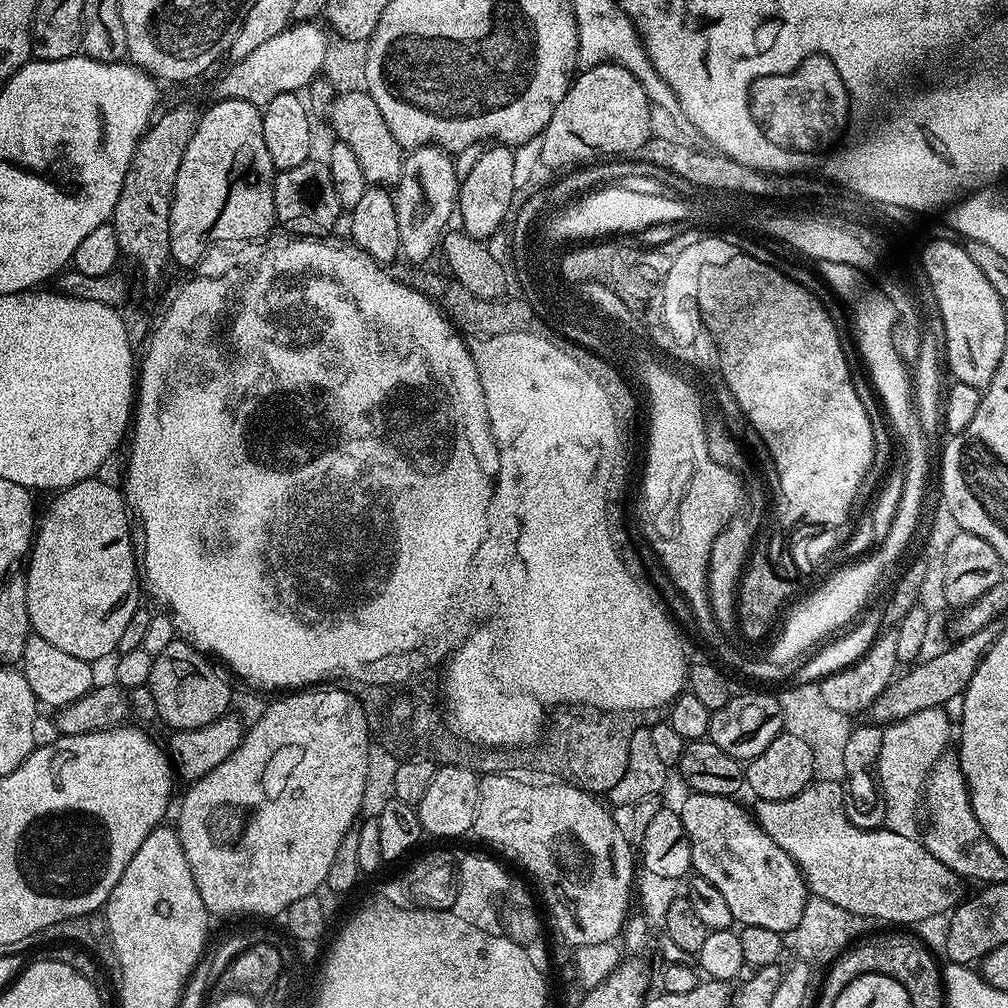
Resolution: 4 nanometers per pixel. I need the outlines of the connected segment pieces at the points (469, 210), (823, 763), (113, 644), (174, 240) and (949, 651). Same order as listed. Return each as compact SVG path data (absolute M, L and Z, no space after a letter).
M488 146L484 153L468 168L468 173L463 173L460 181L460 195L458 197L458 220L461 220L462 231L467 236L472 236L481 242L487 241L487 236L492 236L500 228L504 219L509 219L508 207L512 204L512 195L517 195L518 189L514 184L514 162L515 154L508 146Z
M819 683L788 686L784 693L779 693L780 709L784 719L783 731L802 738L814 754L814 770L821 780L843 781L846 777L846 738L850 738L853 725L849 717L822 702Z
M93 478L91 480L83 480L77 484L71 484L69 488L57 491L56 496L52 500L52 505L48 509L43 509L42 515L38 520L38 527L34 533L30 555L26 560L26 568L28 564L28 573L23 577L26 582L26 606L30 610L30 622L32 623L32 631L37 636L41 636L46 642L50 642L50 646L58 646L58 650L62 650L65 654L72 655L73 658L82 658L89 662L97 662L103 656L111 657L118 649L118 638L122 638L122 633L126 631L126 626L130 622L130 618L134 618L137 608L141 607L140 600L140 584L138 579L138 552L132 549L132 532L128 529L128 516L130 517L130 508L126 503L126 496L119 487L116 488L112 484L107 484L101 478Z
M241 100L215 101L213 108L203 109L200 121L196 124L194 138L182 154L182 166L172 195L170 210L170 256L184 267L199 265L202 245L215 236L256 236L264 232L270 222L276 220L272 181L274 169L270 150L266 150L266 138L262 138L262 112L257 105Z
M999 623L987 624L982 630L949 643L945 652L938 657L913 663L905 676L897 675L892 683L886 686L886 690L882 690L878 699L873 701L870 709L871 719L884 726L889 722L910 718L910 714L918 714L918 710L944 708L955 696L956 699L963 697L970 678L974 678L974 670L978 670L978 666L984 661L984 655L999 638L1000 630Z

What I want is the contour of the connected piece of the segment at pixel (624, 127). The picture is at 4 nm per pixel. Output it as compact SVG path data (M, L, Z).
M609 63L584 68L544 128L539 145L540 164L563 169L591 153L636 154L652 132L652 116L654 109L646 98L646 90L638 86L638 78L630 70Z

